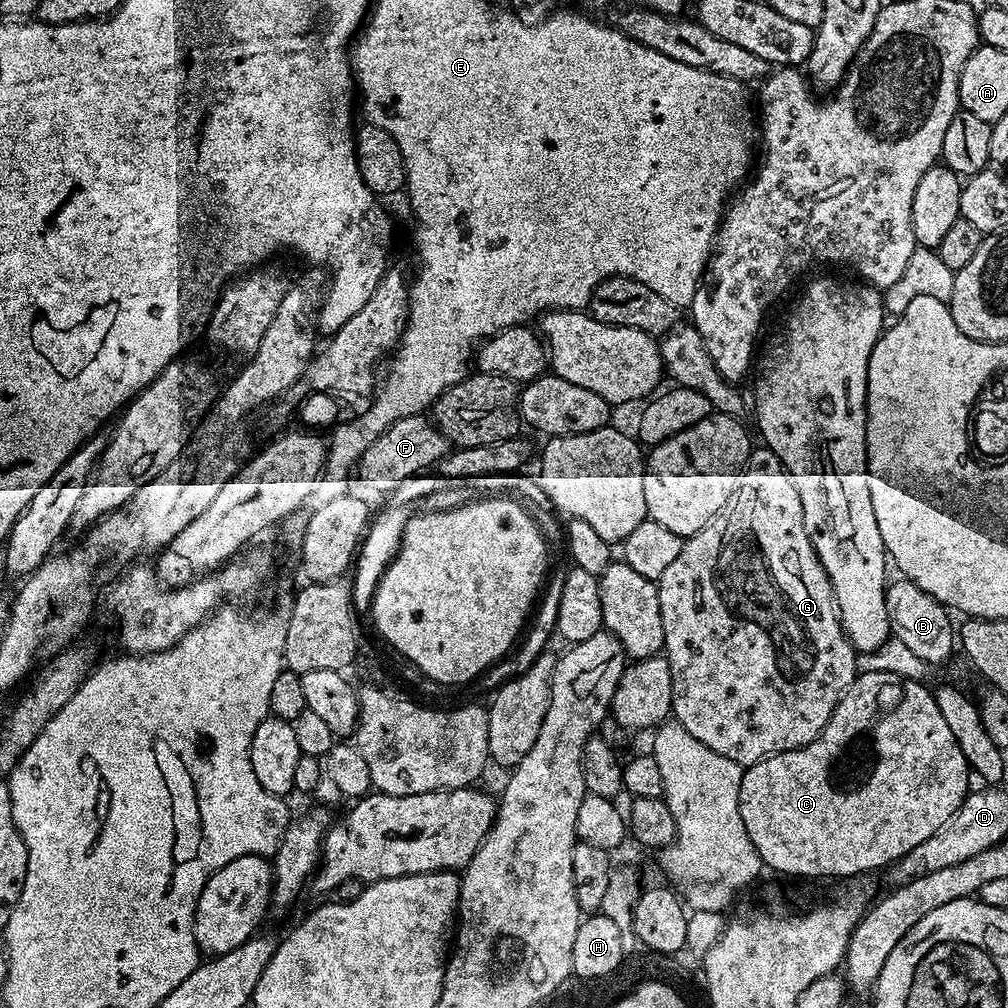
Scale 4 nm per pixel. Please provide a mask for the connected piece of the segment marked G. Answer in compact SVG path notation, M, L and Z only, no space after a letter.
M766 446L753 451L749 455L747 470L740 473L740 484L734 490L730 502L722 506L722 510L702 530L685 539L682 551L673 564L662 573L658 582L658 602L662 610L662 630L664 631L664 651L670 674L672 675L672 716L675 723L682 727L702 746L714 750L714 754L722 754L722 758L730 758L730 762L747 766L757 764L779 752L789 752L795 748L806 746L819 738L827 728L838 702L844 692L856 681L855 648L848 640L844 627L840 625L840 614L836 611L836 599L832 593L832 583L828 581L826 570L806 534L804 515L802 514L802 498L798 498L798 490L792 481L792 475L781 470L782 465L777 456Z

